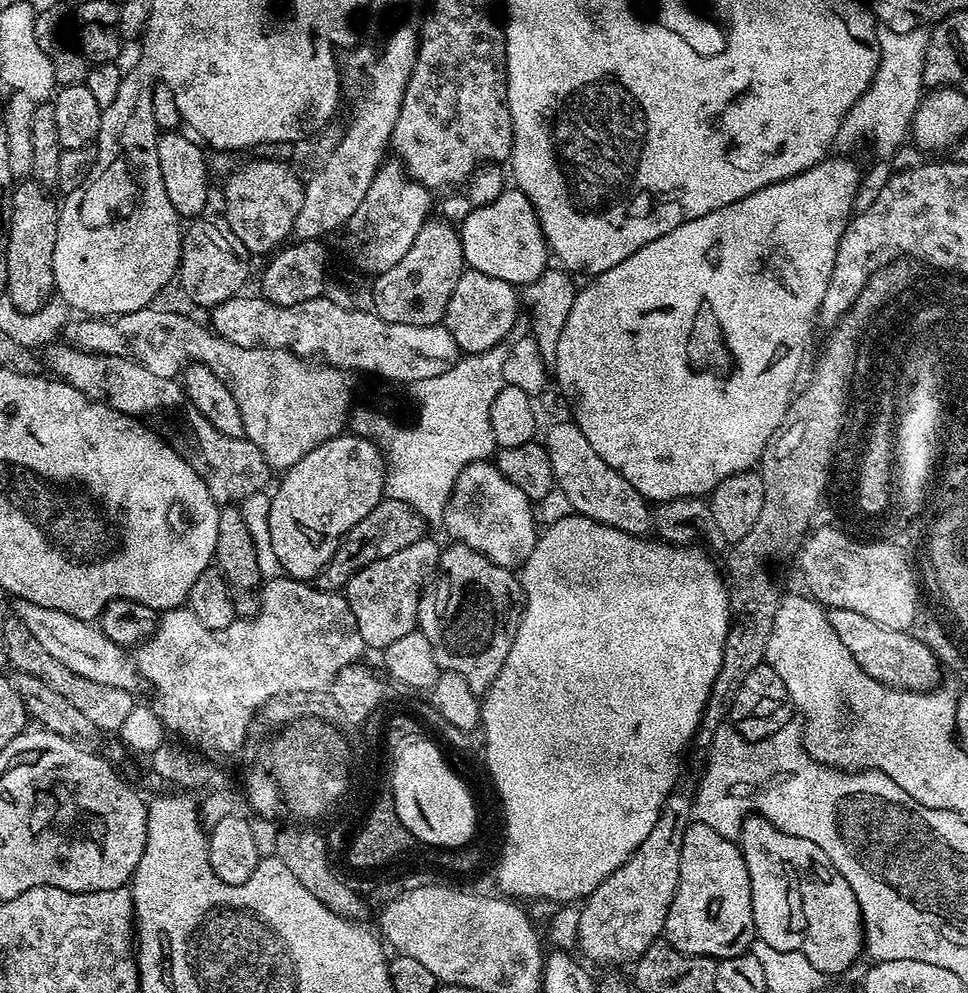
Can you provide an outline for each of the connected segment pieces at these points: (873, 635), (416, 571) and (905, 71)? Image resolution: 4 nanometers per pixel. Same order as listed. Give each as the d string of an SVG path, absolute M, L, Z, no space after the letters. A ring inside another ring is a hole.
M830 608L827 613L830 626L834 626L834 634L838 634L842 646L846 646L854 662L858 662L858 666L862 666L862 670L880 684L906 692L927 692L941 679L942 665L935 654L909 632L883 628L878 626L878 622L870 622L870 618L863 614L854 614L854 610Z
M425 538L406 546L406 550L398 550L398 554L390 554L390 558L370 562L370 566L350 578L342 595L348 600L354 622L358 622L365 649L383 650L390 646L390 642L398 642L398 638L417 631L420 593L435 573L441 551L441 545L436 545L431 538Z
M885 31L880 44L880 61L871 86L862 98L851 107L843 119L842 126L835 134L833 147L840 154L850 154L866 136L873 148L882 156L895 155L907 139L917 107L924 94L922 70L926 58L928 32Z

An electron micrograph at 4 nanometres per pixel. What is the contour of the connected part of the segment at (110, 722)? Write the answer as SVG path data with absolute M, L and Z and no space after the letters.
M8 618L4 624L4 652L8 655L9 662L16 664L12 666L18 666L19 671L42 678L42 682L54 686L58 694L70 698L70 702L74 702L74 706L78 706L78 710L82 710L82 714L86 714L86 718L90 718L93 727L99 731L101 728L104 732L112 732L108 734L119 733L122 722L126 722L127 715L134 707L133 693L120 690L118 686L90 682L90 678L82 678L74 674L74 670L66 670L66 666L58 662L58 658L46 654L46 650L36 641L34 634L30 634L30 630L26 630L26 626L22 626L22 622L15 618Z

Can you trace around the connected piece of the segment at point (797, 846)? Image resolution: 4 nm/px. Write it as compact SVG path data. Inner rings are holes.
M749 814L740 826L738 843L740 853L744 855L746 870L750 874L756 934L763 943L774 946L774 950L802 954L810 966L825 974L844 972L862 956L866 941L864 916L860 912L858 898L854 898L850 882L838 874L830 858L826 858L826 854L822 854L814 842L806 842L806 838L794 838L761 816Z

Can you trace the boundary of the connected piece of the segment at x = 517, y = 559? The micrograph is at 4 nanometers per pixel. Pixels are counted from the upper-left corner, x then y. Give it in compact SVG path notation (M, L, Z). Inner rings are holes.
M476 460L466 466L462 474L458 474L444 511L442 528L452 535L455 543L478 550L478 554L498 566L519 570L536 545L538 527L532 508L533 501L528 500L526 494L514 486L514 482L510 482L510 478L506 478L495 463Z

